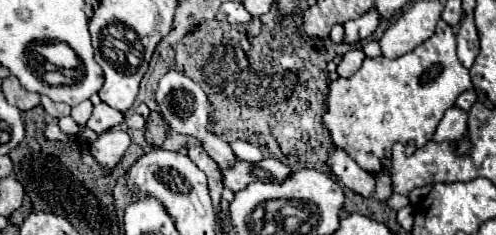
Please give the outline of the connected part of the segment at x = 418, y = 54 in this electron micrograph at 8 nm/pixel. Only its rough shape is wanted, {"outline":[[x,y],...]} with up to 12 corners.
{"outline":[[453,29],[329,81],[323,125],[361,169],[411,155],[473,89]]}

